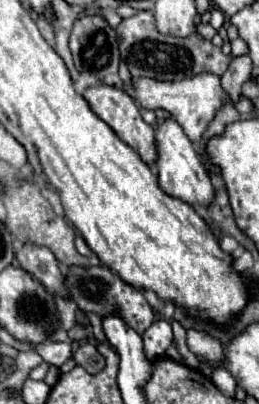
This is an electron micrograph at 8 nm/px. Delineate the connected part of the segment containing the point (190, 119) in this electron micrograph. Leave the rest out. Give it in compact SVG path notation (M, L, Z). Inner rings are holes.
M200 73L194 77L186 77L180 81L156 81L150 77L136 77L132 79L130 85L122 85L122 89L140 103L140 107L144 109L164 109L168 111L176 123L180 123L180 127L184 129L184 133L188 135L188 139L192 143L200 143L204 131L208 129L208 123L214 119L216 111L220 107L224 107L226 103L232 103L228 93L222 89L220 85L220 77L214 73Z

